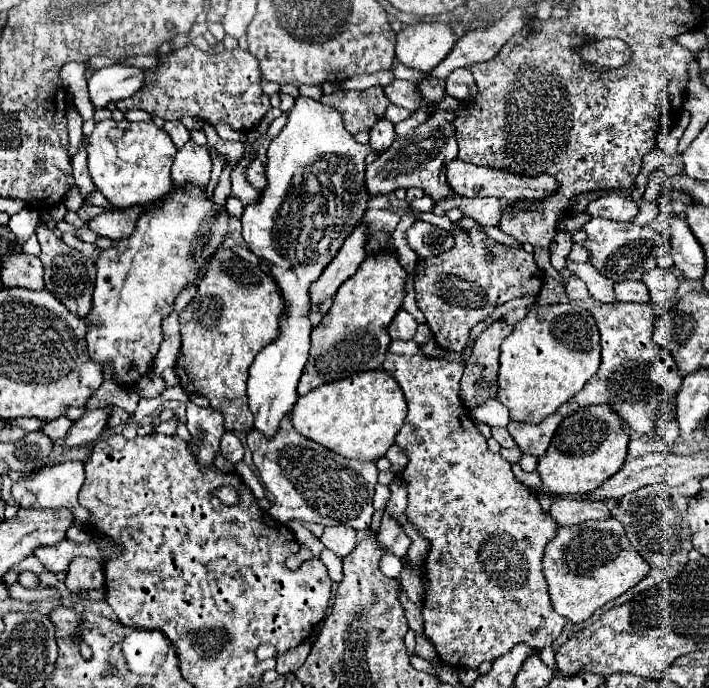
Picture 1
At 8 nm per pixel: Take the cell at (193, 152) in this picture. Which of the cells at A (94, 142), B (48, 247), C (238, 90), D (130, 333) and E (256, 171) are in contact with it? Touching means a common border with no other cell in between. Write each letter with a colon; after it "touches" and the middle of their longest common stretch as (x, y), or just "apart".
A: touches (171, 169)
B: apart
C: apart
D: touches (189, 185)
E: apart

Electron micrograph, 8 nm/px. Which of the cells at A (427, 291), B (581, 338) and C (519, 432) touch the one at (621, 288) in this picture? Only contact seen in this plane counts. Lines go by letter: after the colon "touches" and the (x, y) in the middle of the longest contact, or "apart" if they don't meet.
A: apart
B: apart
C: touches (632, 302)

